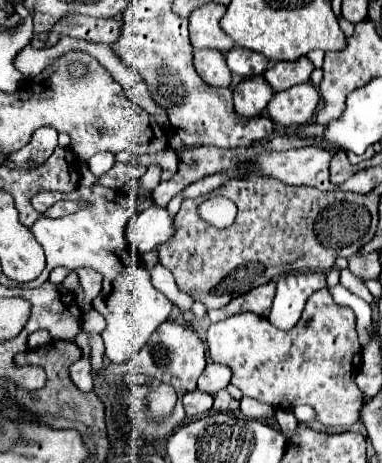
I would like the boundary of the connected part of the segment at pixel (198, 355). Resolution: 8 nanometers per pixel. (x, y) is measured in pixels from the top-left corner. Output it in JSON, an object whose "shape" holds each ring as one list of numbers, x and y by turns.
{"shape":[[165,321,153,331,151,339,139,351,135,365,137,365,137,373,163,379,163,383,173,385,177,391,177,397,181,399,187,391,197,389,197,377,205,369,205,345,199,333,191,325,177,323,177,321]]}

